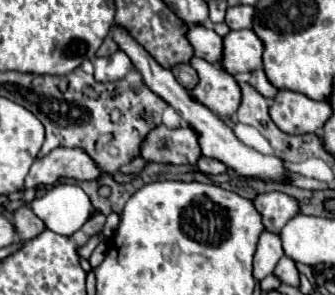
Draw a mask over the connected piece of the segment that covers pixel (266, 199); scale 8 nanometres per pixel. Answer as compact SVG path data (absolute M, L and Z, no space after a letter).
M271 191L271 193L257 195L253 199L253 205L261 213L261 217L263 217L265 231L271 231L275 235L279 235L283 225L291 217L299 215L299 211L301 211L299 201L295 197L291 197L291 195L281 193L281 191Z

